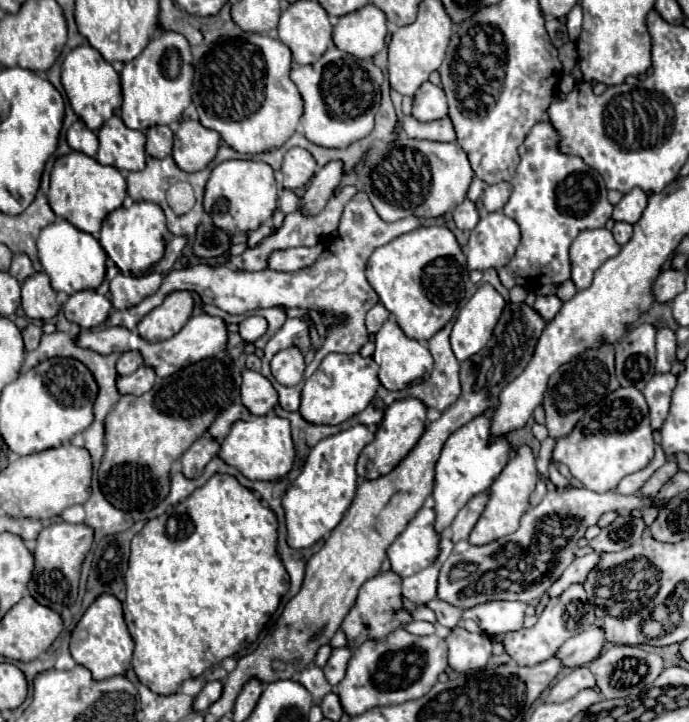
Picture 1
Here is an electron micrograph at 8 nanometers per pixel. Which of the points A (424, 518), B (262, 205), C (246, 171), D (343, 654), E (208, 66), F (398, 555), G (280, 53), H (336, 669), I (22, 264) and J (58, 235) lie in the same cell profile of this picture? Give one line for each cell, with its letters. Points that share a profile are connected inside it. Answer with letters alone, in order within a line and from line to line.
A F
B C
D H
E G
I
J

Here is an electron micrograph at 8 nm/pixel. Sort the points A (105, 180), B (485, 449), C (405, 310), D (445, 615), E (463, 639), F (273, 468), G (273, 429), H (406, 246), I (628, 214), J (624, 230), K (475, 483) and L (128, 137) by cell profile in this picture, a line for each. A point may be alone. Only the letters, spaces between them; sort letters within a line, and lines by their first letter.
A
B K
C H
D
E
F G
I
J
L

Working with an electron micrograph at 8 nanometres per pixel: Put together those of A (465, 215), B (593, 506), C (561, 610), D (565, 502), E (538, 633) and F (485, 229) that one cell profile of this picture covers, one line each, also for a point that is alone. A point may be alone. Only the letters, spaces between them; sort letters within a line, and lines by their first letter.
A
B D
C E
F

